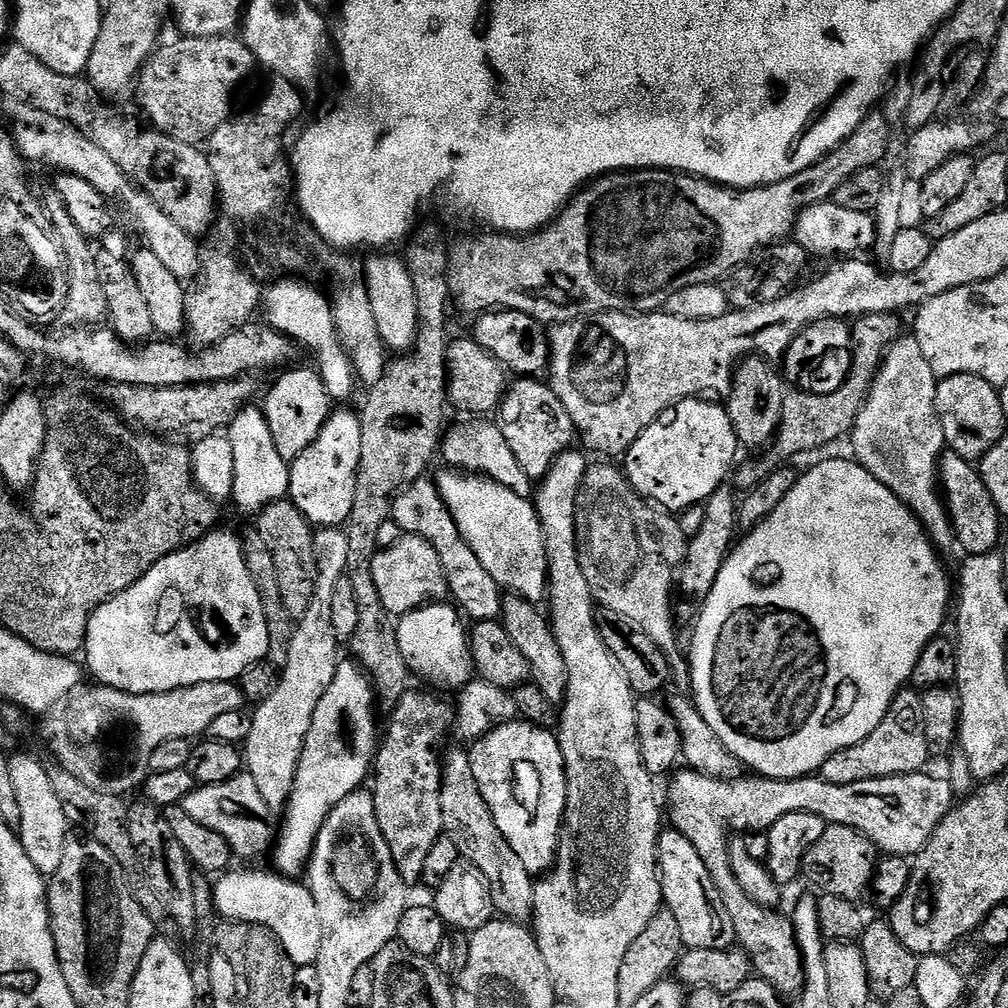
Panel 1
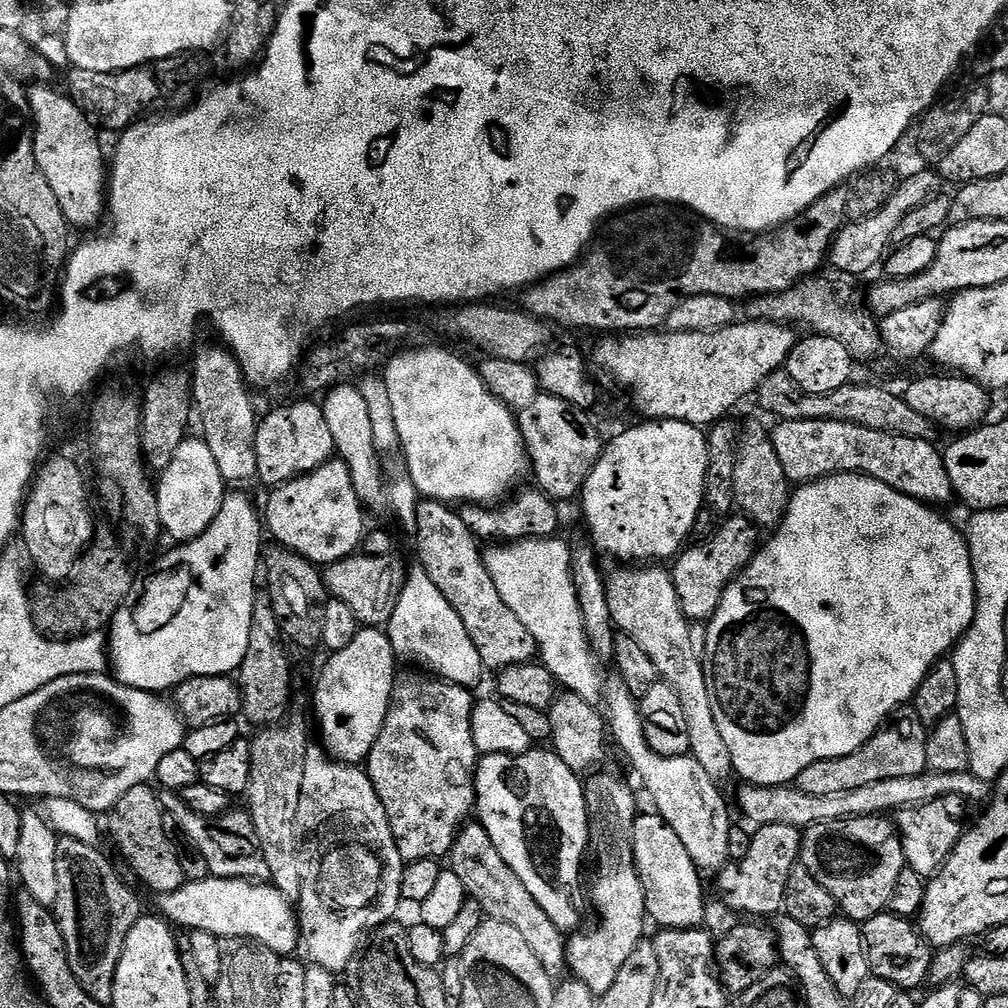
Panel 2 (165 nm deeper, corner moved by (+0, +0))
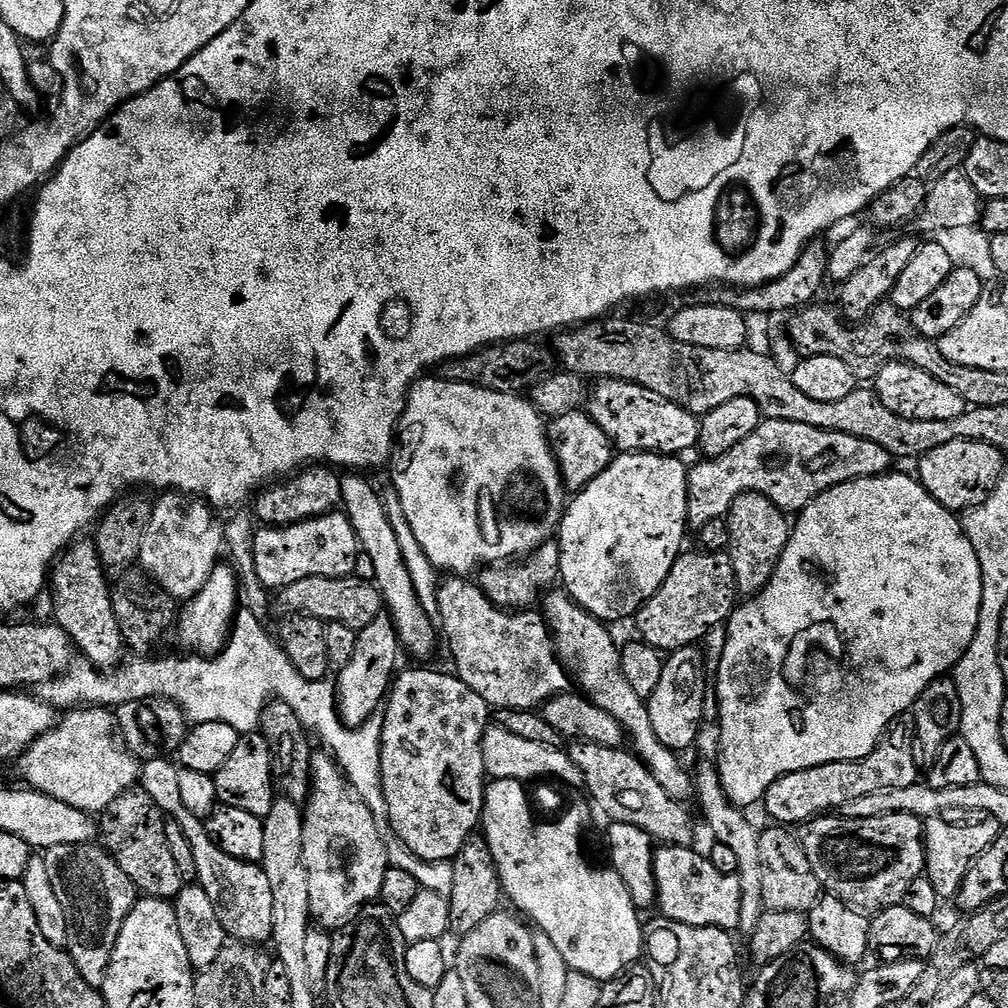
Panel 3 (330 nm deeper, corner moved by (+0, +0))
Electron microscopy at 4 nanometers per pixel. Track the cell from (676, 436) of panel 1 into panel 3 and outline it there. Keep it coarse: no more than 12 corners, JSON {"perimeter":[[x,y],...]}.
{"perimeter":[[617,455],[567,501],[560,580],[635,617],[682,555],[680,456]]}

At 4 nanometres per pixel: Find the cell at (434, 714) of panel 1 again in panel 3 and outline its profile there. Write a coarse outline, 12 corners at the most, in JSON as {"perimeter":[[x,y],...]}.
{"perimeter":[[401,671],[382,708],[395,839],[443,864],[481,827],[488,703]]}

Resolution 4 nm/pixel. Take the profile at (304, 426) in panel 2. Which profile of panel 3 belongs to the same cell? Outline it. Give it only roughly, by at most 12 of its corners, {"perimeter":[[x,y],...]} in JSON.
{"perimeter":[[317,462],[269,483],[254,516],[269,528],[337,511],[342,476]]}

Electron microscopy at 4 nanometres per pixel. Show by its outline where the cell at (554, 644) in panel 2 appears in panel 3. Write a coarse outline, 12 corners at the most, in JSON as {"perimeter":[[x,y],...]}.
{"perimeter":[[567,591],[543,597],[564,667],[609,712],[662,790],[687,801],[694,780],[658,742],[626,682],[609,625]]}

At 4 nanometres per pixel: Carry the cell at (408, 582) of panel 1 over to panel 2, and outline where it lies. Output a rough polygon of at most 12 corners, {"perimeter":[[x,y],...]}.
{"perimeter":[[353,554],[323,573],[361,625],[387,626],[406,564]]}

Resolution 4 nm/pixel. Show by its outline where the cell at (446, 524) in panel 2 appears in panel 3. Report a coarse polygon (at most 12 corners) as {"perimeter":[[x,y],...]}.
{"perimeter":[[464,574],[439,585],[455,675],[489,709],[536,710],[570,673],[539,611]]}

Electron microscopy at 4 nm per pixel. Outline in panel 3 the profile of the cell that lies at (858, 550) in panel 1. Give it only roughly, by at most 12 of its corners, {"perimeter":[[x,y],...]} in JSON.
{"perimeter":[[915,475],[795,517],[726,621],[728,799],[869,756],[978,630]]}

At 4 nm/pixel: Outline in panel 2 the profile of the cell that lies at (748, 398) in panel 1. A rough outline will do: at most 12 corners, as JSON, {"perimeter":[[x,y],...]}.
{"perimeter":[[767,431],[739,437],[734,504],[757,529],[784,518],[790,481]]}

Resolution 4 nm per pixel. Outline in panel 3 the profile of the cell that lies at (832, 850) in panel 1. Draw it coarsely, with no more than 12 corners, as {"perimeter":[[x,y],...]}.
{"perimeter":[[924,820],[803,825],[827,895],[875,914],[926,868]]}

